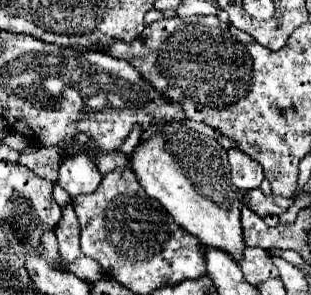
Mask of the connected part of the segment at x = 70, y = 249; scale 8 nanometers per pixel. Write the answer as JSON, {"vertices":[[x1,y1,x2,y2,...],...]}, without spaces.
{"vertices":[[71,202,63,206,61,220,55,226,55,236,59,240,59,254,63,260,73,262,77,256,81,256,79,250,79,220,75,216,75,210]]}

